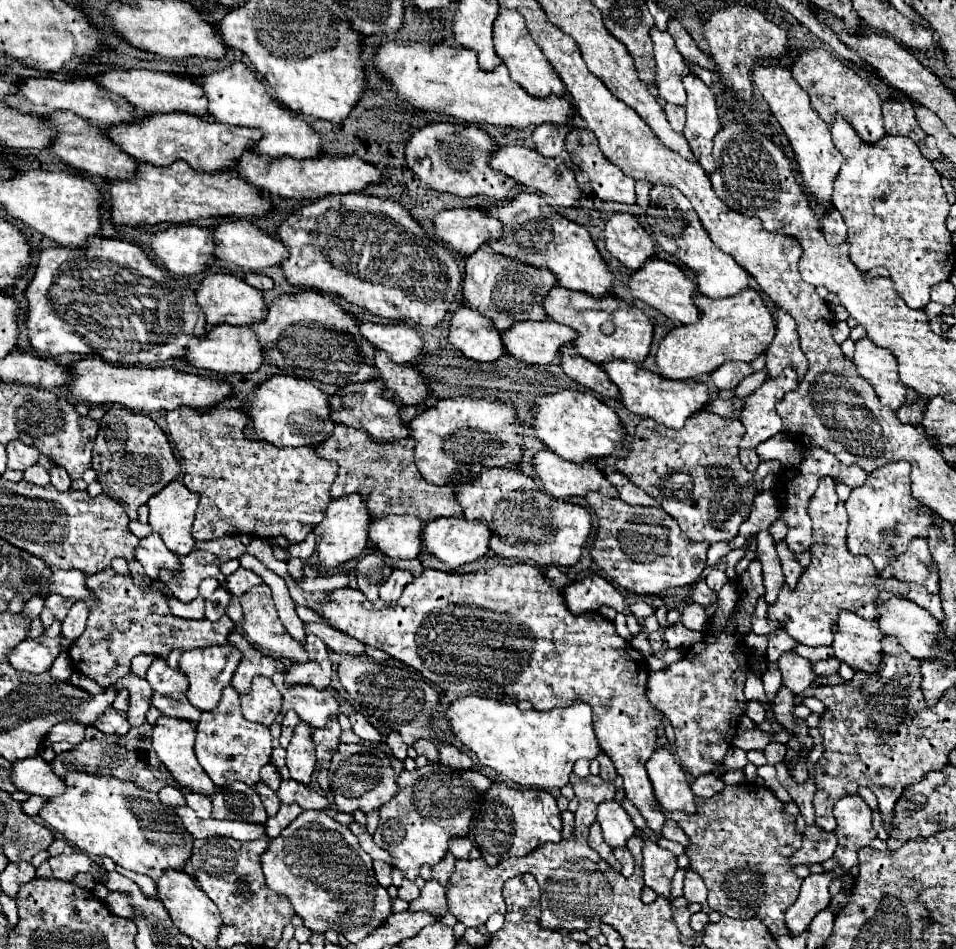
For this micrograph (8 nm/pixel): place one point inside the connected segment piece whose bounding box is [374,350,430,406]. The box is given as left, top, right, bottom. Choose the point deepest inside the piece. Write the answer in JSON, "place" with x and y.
{"place":[404,385]}

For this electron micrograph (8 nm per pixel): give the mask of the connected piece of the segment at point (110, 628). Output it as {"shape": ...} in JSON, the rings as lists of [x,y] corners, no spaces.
{"shape":[[[106,568],[106,572],[96,572],[92,576],[86,576],[86,586],[90,590],[90,594],[96,598],[96,606],[90,610],[88,616],[88,624],[86,630],[82,632],[82,636],[72,644],[70,648],[70,660],[74,664],[74,668],[78,672],[82,672],[84,676],[92,678],[96,684],[100,684],[102,688],[108,688],[110,684],[114,684],[118,678],[126,676],[130,672],[130,660],[138,654],[146,654],[146,652],[154,652],[156,656],[166,658],[174,648],[180,650],[192,650],[192,648],[206,648],[206,646],[218,646],[226,642],[226,636],[232,632],[234,624],[228,616],[222,616],[216,622],[210,620],[182,620],[182,618],[174,618],[174,616],[166,616],[166,620],[160,620],[160,590],[152,588],[152,586],[144,586],[144,588],[136,588],[136,584],[132,582],[130,572],[126,574],[118,574],[112,568]]]}

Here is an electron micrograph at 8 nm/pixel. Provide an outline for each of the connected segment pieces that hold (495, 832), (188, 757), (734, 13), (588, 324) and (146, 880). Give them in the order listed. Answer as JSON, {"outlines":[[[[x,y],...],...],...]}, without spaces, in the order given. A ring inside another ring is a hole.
{"outlines":[[[[494,782],[492,788],[482,794],[482,804],[480,808],[476,808],[470,820],[468,840],[480,850],[488,866],[496,866],[510,856],[526,856],[540,844],[560,842],[560,832],[560,810],[556,806],[556,798],[550,792],[514,790],[510,786],[504,786],[504,782]]],[[[162,714],[154,726],[154,734],[152,734],[152,746],[158,754],[158,758],[164,762],[164,766],[172,772],[172,776],[188,790],[192,792],[200,792],[200,794],[214,794],[216,786],[214,782],[202,772],[202,766],[198,764],[196,756],[194,756],[194,730],[196,724],[190,724],[190,720],[178,720],[172,716]]],[[[728,6],[722,12],[714,12],[712,18],[704,24],[704,36],[712,50],[712,58],[720,68],[722,82],[734,94],[740,94],[744,100],[752,98],[752,74],[750,74],[752,66],[760,58],[774,58],[774,56],[778,58],[788,50],[786,32],[776,24],[768,22],[758,10],[746,6]]],[[[556,286],[546,296],[544,308],[546,308],[550,320],[554,320],[558,324],[566,324],[578,332],[574,348],[578,350],[580,356],[584,356],[586,360],[590,360],[594,364],[604,364],[610,360],[632,360],[636,364],[642,364],[646,360],[646,356],[650,354],[652,334],[654,334],[652,322],[648,320],[648,316],[642,310],[626,304],[624,300],[620,300],[616,296],[594,298],[594,296],[588,296],[586,292],[574,292],[574,290]],[[606,322],[614,324],[612,334],[602,332],[602,324],[606,324]]],[[[132,872],[132,880],[142,888],[142,892],[148,896],[156,896],[156,884],[154,884],[154,880],[150,878],[150,876],[144,876],[144,874],[134,874]]]]}

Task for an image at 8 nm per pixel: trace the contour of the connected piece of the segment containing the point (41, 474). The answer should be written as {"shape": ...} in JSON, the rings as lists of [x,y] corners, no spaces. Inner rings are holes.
{"shape":[[[34,464],[28,470],[24,470],[24,480],[32,482],[32,484],[48,484],[50,476],[48,476],[48,472],[40,464]]]}

